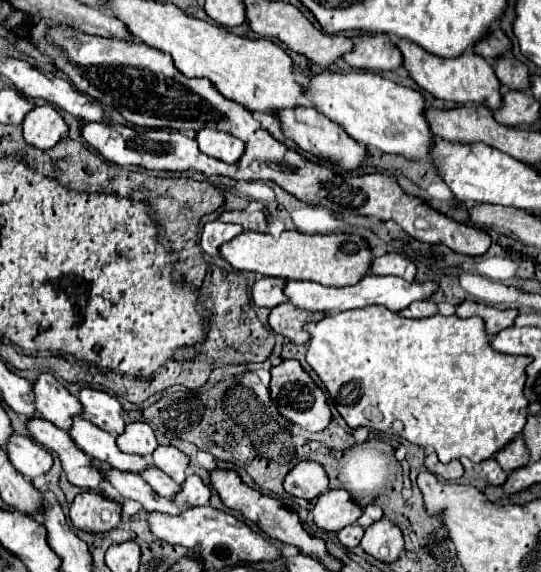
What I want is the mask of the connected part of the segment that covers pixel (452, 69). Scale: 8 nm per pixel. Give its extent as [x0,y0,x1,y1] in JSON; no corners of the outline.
[396,39,502,111]

